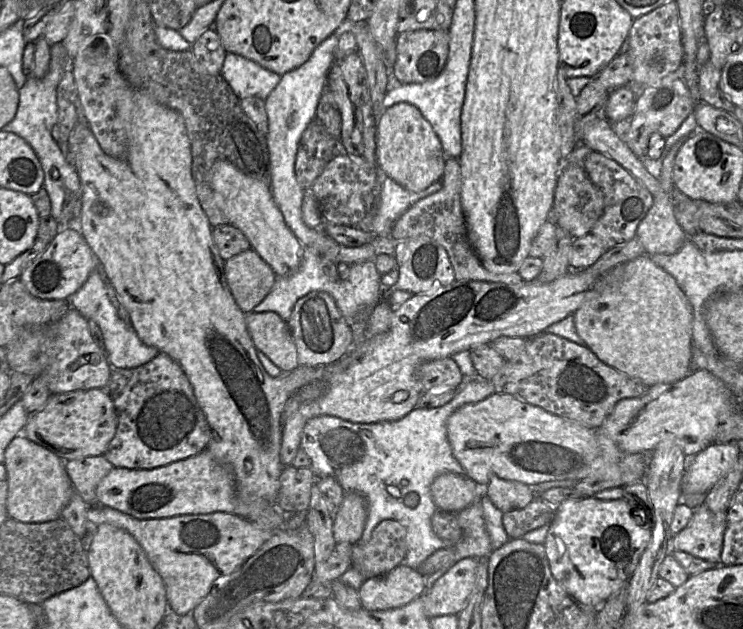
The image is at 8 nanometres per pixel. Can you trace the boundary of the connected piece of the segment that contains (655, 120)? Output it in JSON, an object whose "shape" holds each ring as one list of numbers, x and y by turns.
{"shape":[[682,63,677,71,663,77,656,84,636,87,641,89,636,96,634,111,630,117,629,129,624,137,624,142,637,157,646,157,649,138,652,134,658,133,664,138,669,137,694,111,697,103,685,85,683,74,684,64]]}

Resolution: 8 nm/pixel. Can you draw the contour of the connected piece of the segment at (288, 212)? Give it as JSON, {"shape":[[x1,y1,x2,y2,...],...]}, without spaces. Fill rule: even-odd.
{"shape":[[334,32,321,42,312,52,309,59,300,67,283,74,276,88,265,99,265,109,268,118,268,132,266,141,270,163,270,187,273,199,280,209,287,226,299,239,306,249,313,249,325,255,331,260,336,259,340,249,344,246,339,245,320,229,308,227,302,217,302,203,305,191,299,185,295,175,295,161,301,137,310,122,316,118,316,111,323,92,326,90,326,80,328,72,334,62,334,52,338,45,339,36]]}

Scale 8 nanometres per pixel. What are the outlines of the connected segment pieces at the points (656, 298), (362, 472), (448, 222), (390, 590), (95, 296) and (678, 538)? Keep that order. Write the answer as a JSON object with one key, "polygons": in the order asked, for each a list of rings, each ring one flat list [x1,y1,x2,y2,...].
{"polygons":[[[640,255,613,267,602,284,602,294,584,302,573,318,577,334,599,360,647,386,676,382,691,371,691,305,676,280,657,266,649,255]],[[463,375,463,383,461,386,458,388,458,392,456,393,455,397,447,404,438,407,438,408,432,408,432,409,425,409,425,408,418,408,416,407,414,410,412,410,408,415,403,417,400,420,397,421,387,421,387,422,379,422,379,423,369,423,369,424,357,424,349,421,342,420,338,417,335,416,328,416,328,415,323,415,323,416,317,416,312,419,310,419,306,424,303,429,302,435,301,435,301,448,304,450,304,452,308,455,308,457,311,460,311,469,314,471,315,475,317,478,320,477,326,477,330,476,333,477,338,481,338,483,341,485,345,493,347,492,356,492,361,494,367,503,367,519,366,523,363,529,363,533,360,539,360,543,366,543,369,541,373,529,383,520,396,520,397,522,399,521,405,521,406,520,406,515,410,515,410,507,409,505,403,505,400,500,392,495,388,490,388,486,394,486,398,489,399,491,399,497,403,498,406,496,406,490,403,489,400,485,406,485,406,481,411,484,412,490,414,490,419,497,422,495,428,493,430,490,431,483,433,480,439,476,440,474,443,474,446,472,448,469,453,469,455,467,455,462,454,462,454,455,452,452,451,445,448,440,448,435,447,435,447,420,450,417,450,415,456,411,458,408,465,404,469,403,477,403,488,396,492,395,494,393,494,388,489,380,485,380,483,378,480,378,477,376,474,376,473,378,465,378,464,380,464,375]],[[447,158,441,178,442,188,420,199,408,208,394,223,390,237,398,242,411,238,430,238,447,251,457,281,485,281,504,284,524,282,518,272,495,274,484,268,467,236,467,226,461,205,461,169,459,159]],[[399,565,384,575,365,580,357,591,362,608,378,611,409,604,425,590,425,576,414,568]],[[94,270,83,286,69,297,68,303,72,309,78,310,86,319,98,323,104,337,104,349,112,369,135,368,154,359,160,351,144,344,131,325,126,324,117,314,106,289,100,270]],[[706,506,694,509,687,526,670,539,670,550,687,552,713,565,720,564,726,513,713,513]]]}

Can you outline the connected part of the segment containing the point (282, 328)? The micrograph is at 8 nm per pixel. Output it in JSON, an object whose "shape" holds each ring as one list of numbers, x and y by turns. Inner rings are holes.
{"shape":[[247,314,246,323,257,350,263,352,283,372,291,372,300,366,288,324,278,314]]}

